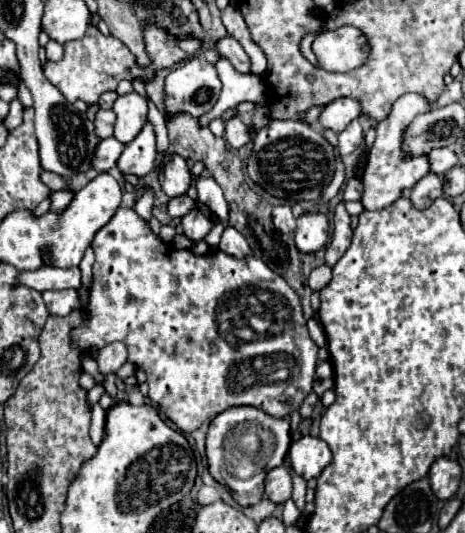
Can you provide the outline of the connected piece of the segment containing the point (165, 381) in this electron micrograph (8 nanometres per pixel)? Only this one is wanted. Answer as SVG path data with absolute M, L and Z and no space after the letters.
M119 208L115 212L115 216L109 220L109 224L105 224L97 232L97 236L91 242L91 248L95 250L95 264L93 264L93 284L89 288L89 304L83 308L83 322L77 328L71 330L71 344L73 344L75 350L79 350L81 366L87 374L101 380L101 374L97 372L97 366L91 360L91 356L87 354L87 350L89 348L103 348L103 346L107 346L107 342L115 342L117 336L123 336L123 342L131 342L131 364L145 370L147 376L149 376L149 394L147 396L159 406L159 410L165 412L165 416L173 424L177 424L177 428L181 432L191 434L203 422L213 420L217 414L221 414L223 410L233 408L233 406L255 406L255 408L267 412L273 418L285 418L291 412L299 410L301 402L305 400L305 396L311 392L311 386L313 386L313 376L315 376L315 366L317 366L317 350L319 348L309 338L307 322L305 322L303 312L301 312L299 296L263 260L259 260L255 256L235 258L235 256L229 256L221 250L215 252L215 254L209 252L209 254L203 254L203 256L195 254L193 250L177 250L177 248L161 242L151 232L149 224L143 218L139 218L139 214L133 208Z

